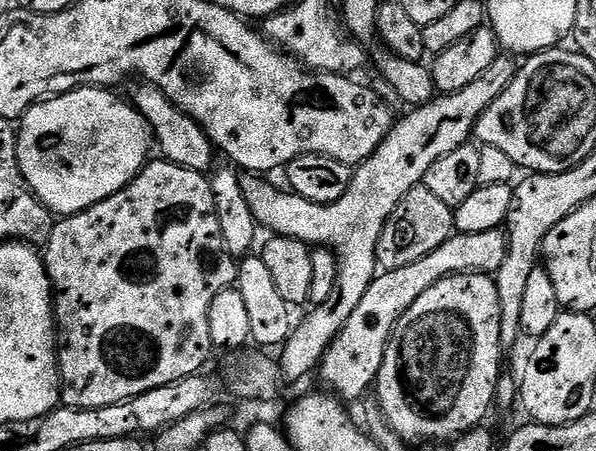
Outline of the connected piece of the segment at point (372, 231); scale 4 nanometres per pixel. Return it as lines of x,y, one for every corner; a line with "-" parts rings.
499,55
498,60
492,62
492,66
488,66
488,70
484,70
484,74
480,78
476,78
476,82
464,86
464,90
439,95
429,104
407,111
407,116
403,120
401,117
395,123
390,133
380,142
377,150
366,161
353,169
354,177
344,194
344,198
340,198
336,202
313,204
297,196
295,192
289,190
281,192
280,189
273,188
266,181
269,179
259,178
254,174
242,176
244,198
252,210
254,219
263,229
271,228
269,231
275,236
291,236
297,240
303,240
311,246
329,248
338,258
336,286
332,286
332,294
328,294
328,302
313,305
309,309
311,312
299,324
297,321
296,327
291,331
281,349
283,352
282,364
280,360
280,372
285,379
287,376
290,380
302,380
309,372
311,375
317,369
323,354
330,349
330,343
334,341
336,334
340,334
344,322
348,322
352,310
356,310
356,306
360,306
360,298
364,298
364,290
368,290
368,286
374,281
375,275
379,271
376,246
380,242
380,234
384,230
392,210
396,210
400,198
404,198
404,194
408,194
408,190
412,190
417,184
425,181
428,166
432,166
432,162
436,162
436,158
440,158
444,154
452,154
452,150
456,150
471,139
474,126
478,123
478,117
484,114
484,110
488,110
488,106
492,106
492,102
496,102
496,98
500,98
500,94
504,94
504,90
508,90
512,78
518,73
519,65
513,64
513,62
515,63
509,55

